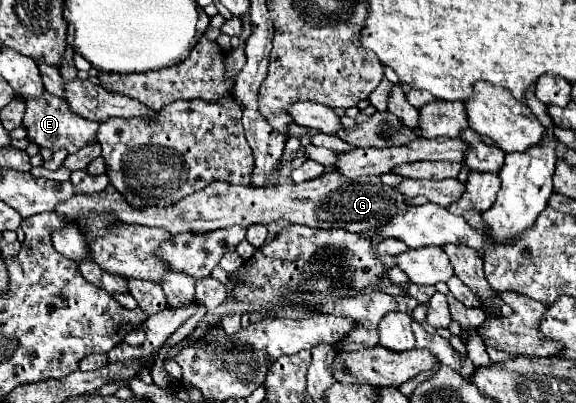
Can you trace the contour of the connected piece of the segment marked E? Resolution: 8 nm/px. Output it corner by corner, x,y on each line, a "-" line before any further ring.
45,91
43,97
39,97
39,99
27,99
25,107
27,107
27,111
23,117
23,129
27,131
27,139
37,143
39,147
45,147
51,151
65,149
67,153
77,153
81,147
97,141
95,133
99,129
99,123
87,121
87,119
71,113
67,103
61,97
55,97

